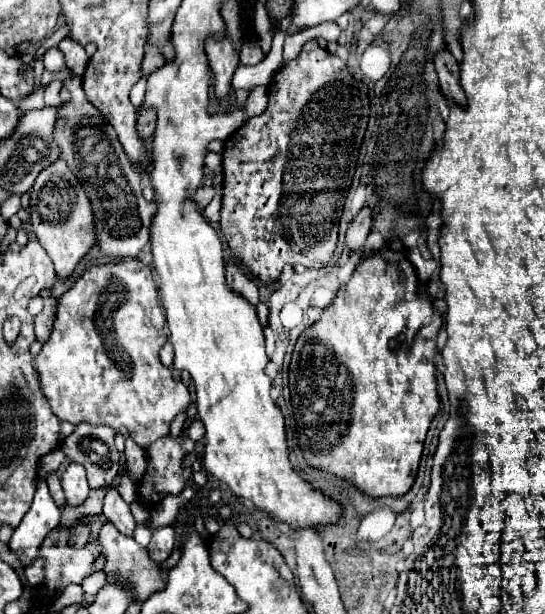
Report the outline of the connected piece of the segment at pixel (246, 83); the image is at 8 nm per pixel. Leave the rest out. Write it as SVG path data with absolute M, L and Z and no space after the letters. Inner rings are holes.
M285 24L275 32L275 38L273 38L273 48L271 52L267 54L267 58L257 64L257 66L239 66L233 80L231 80L231 86L235 90L251 90L255 86L267 86L271 76L279 70L279 66L283 64L283 42L287 38L287 30L285 30Z

